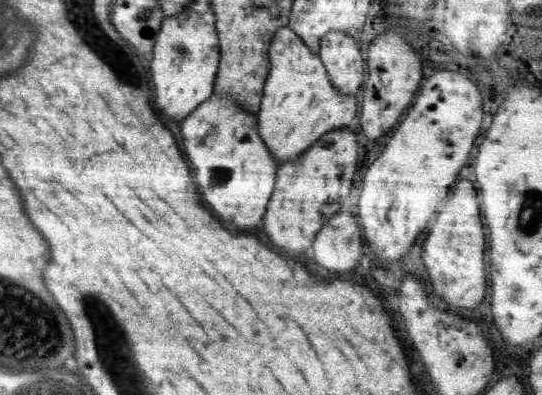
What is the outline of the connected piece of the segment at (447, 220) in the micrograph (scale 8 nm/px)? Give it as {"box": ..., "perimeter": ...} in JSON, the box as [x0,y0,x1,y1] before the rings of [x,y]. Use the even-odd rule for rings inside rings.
{"box":[423,181,485,307],"perimeter":[[[461,181],[449,193],[447,203],[437,213],[435,225],[423,247],[423,261],[435,293],[451,307],[477,307],[485,297],[485,233],[481,209],[471,181]]]}

